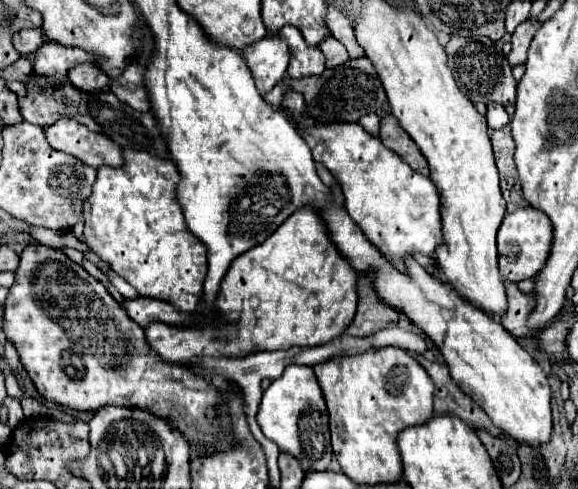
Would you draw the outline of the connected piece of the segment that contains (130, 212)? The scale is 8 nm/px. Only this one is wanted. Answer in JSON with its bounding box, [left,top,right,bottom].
[84,148,206,312]

